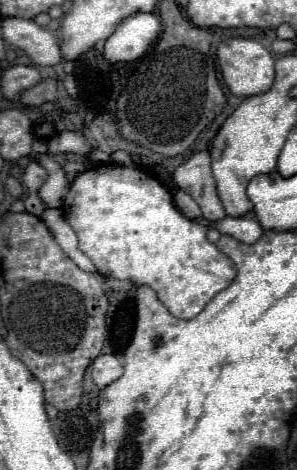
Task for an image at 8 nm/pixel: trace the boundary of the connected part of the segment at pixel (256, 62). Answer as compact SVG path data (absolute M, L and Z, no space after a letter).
M228 38L218 44L218 64L222 78L234 96L256 96L270 90L274 82L274 56L256 40L250 38Z

